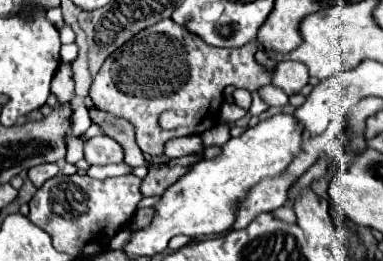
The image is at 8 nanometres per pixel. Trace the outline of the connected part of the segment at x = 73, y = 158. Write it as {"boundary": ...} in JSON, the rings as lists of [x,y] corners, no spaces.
{"boundary":[[[83,135],[71,137],[71,139],[67,141],[67,161],[69,161],[69,163],[77,163],[77,161],[81,161],[85,143],[87,143],[87,139],[85,139]]]}

